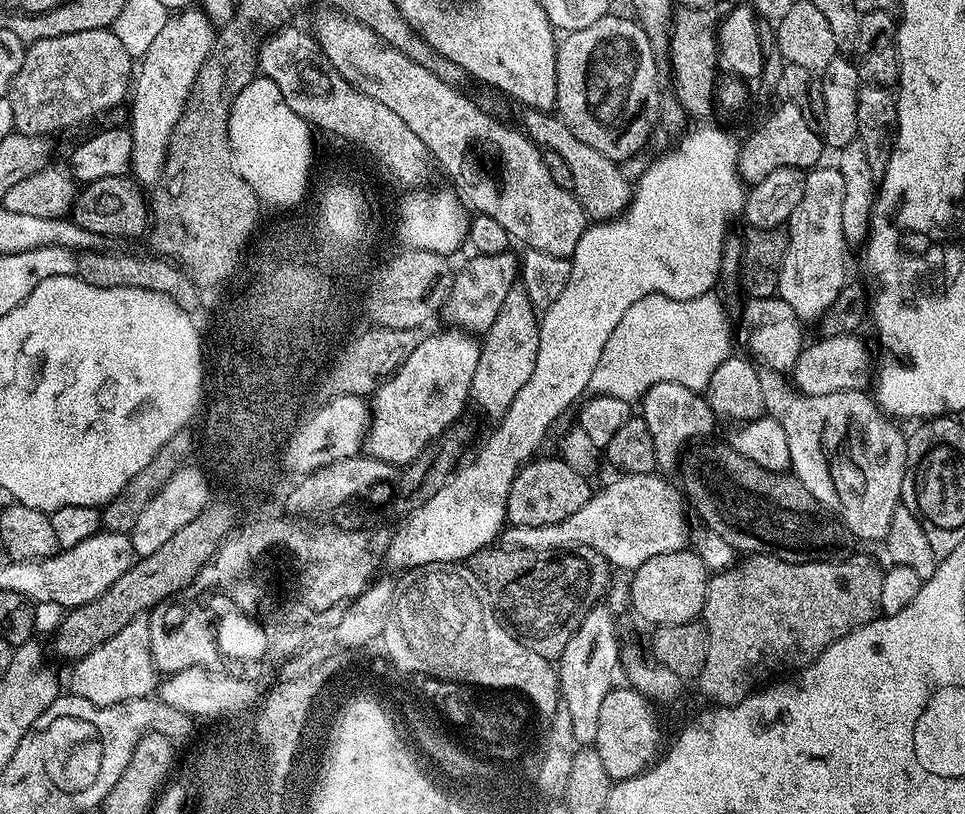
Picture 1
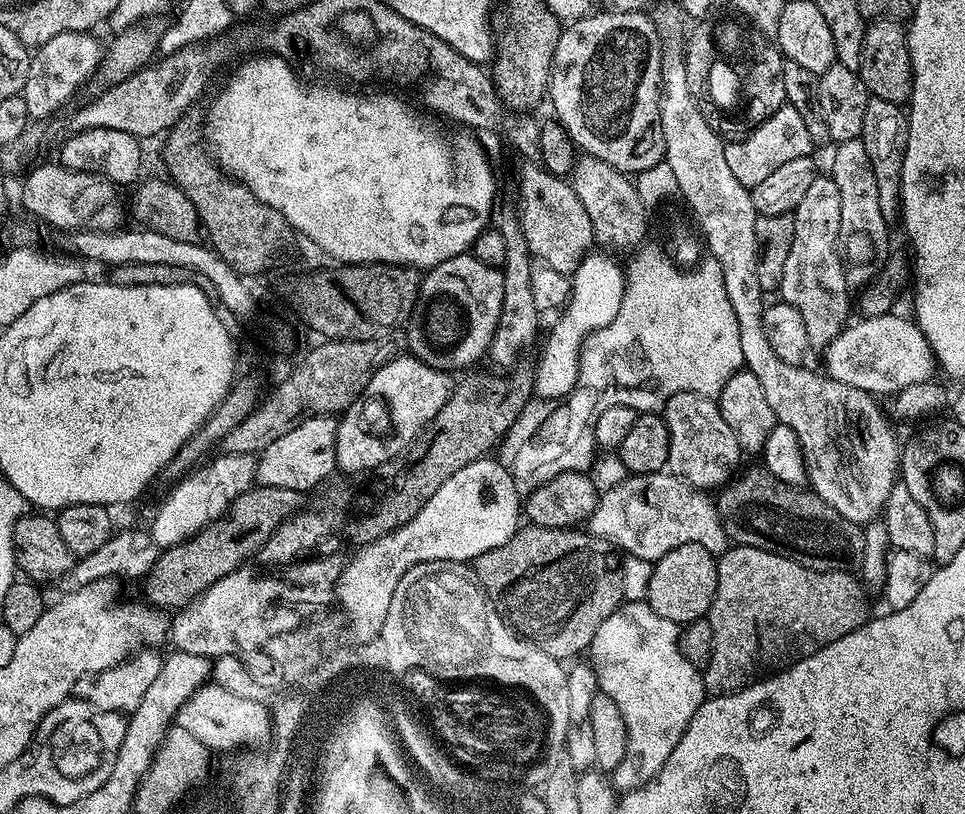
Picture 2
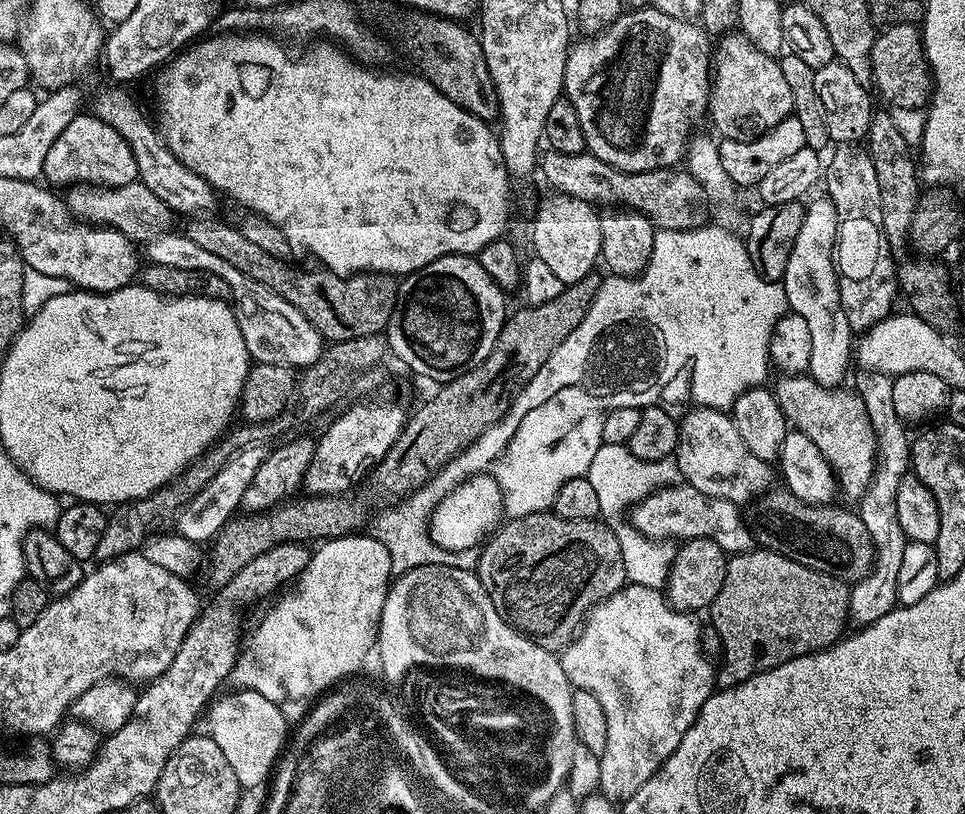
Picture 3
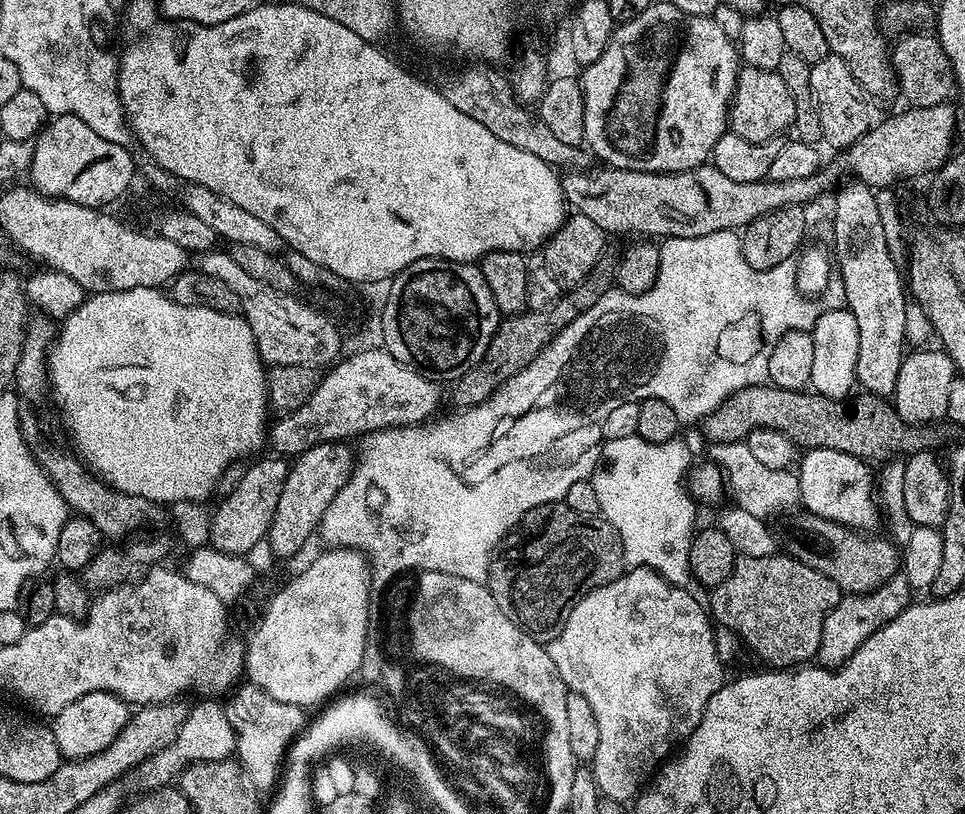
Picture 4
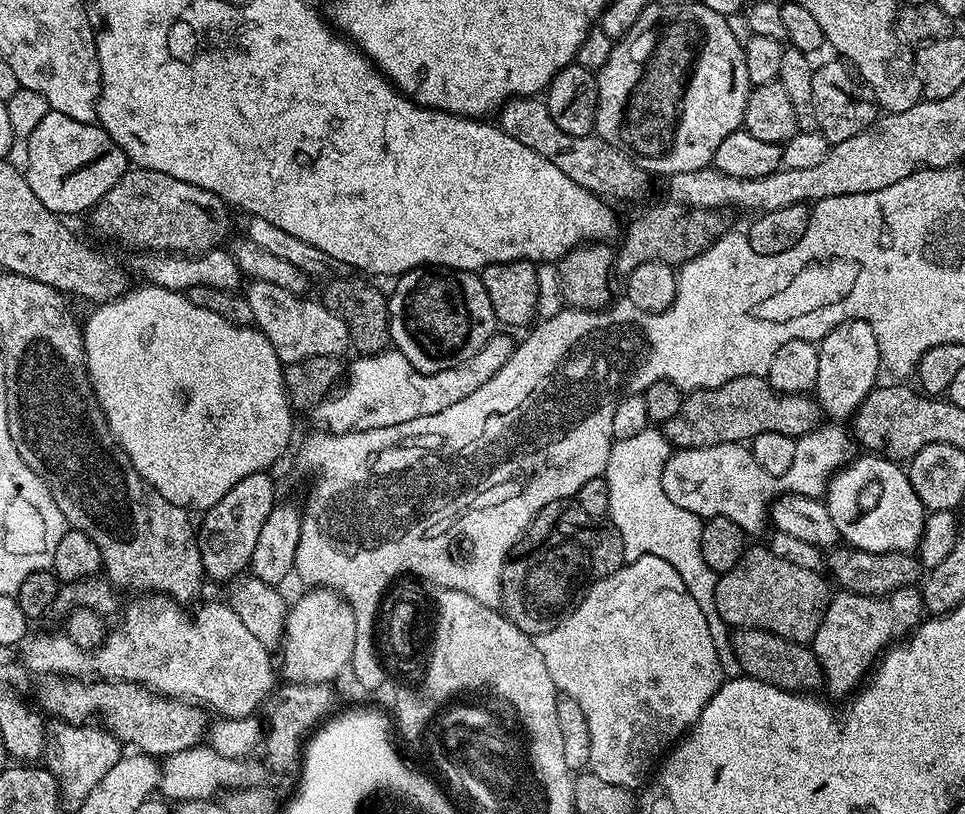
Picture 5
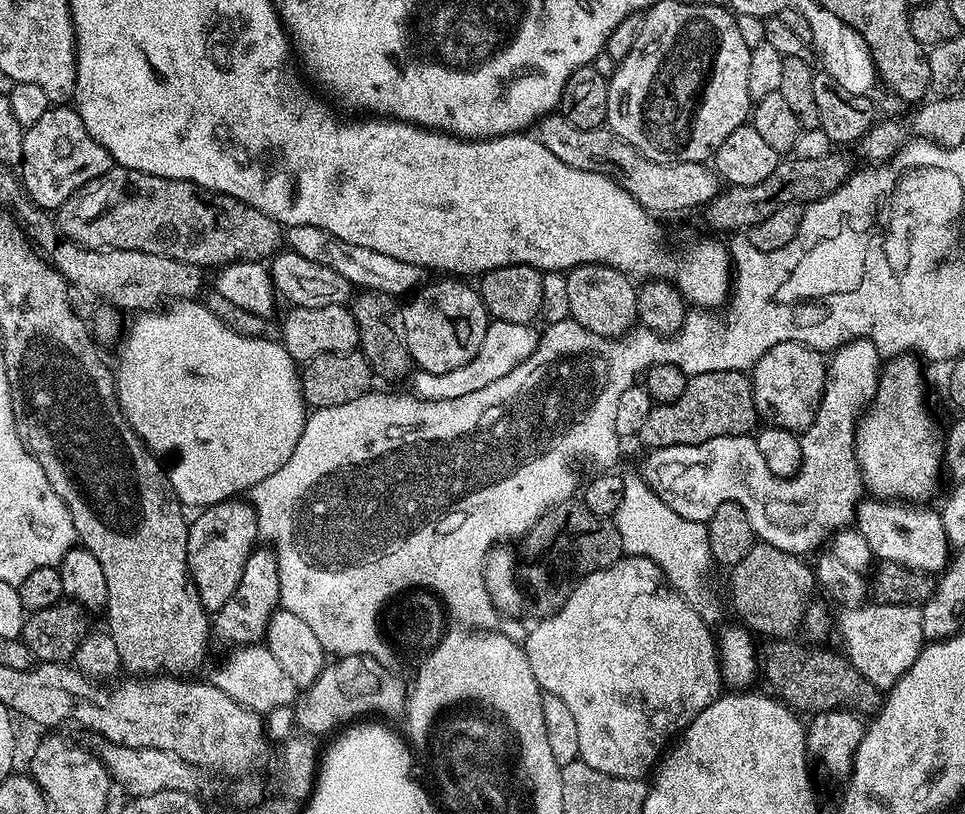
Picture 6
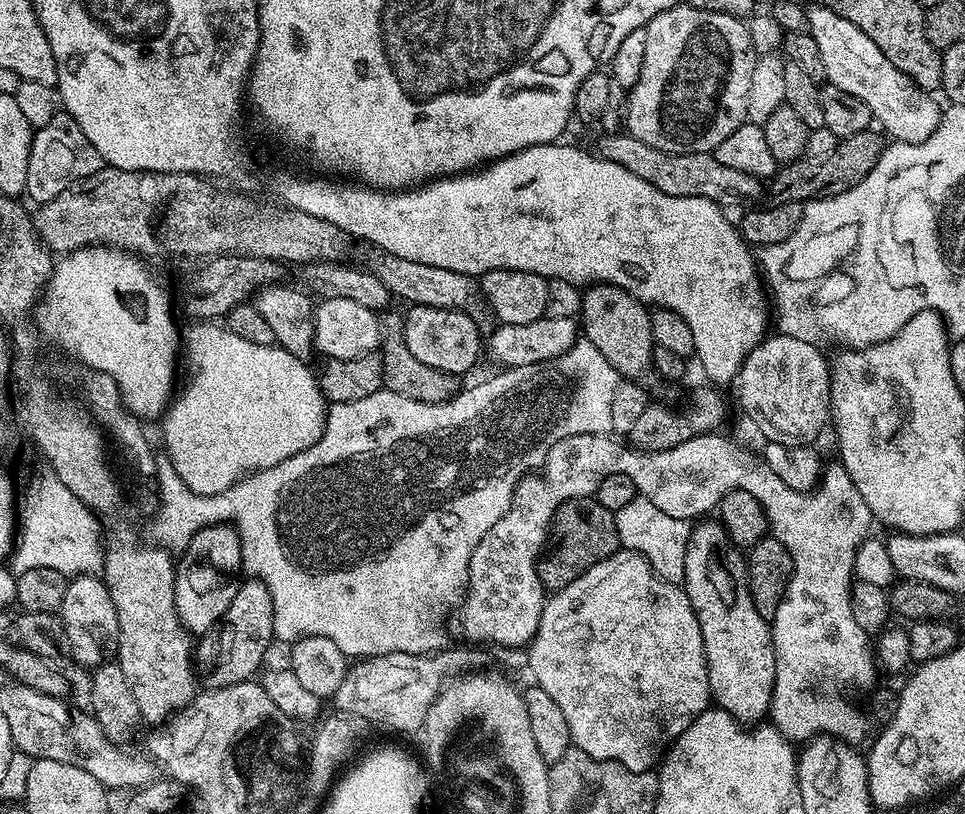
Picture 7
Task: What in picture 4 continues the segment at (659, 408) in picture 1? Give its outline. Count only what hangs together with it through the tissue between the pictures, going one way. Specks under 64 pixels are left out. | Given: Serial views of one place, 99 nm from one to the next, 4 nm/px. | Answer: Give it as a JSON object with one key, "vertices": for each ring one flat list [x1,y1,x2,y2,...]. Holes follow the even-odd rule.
{"vertices":[[735,440,725,444,712,444,707,459,720,467,724,477,727,495,732,496,731,503,755,516,771,518,775,512,787,513,800,504,800,487,796,472,792,468,769,470,766,465,757,462,750,454,746,442],[788,508,788,509,787,509]]}

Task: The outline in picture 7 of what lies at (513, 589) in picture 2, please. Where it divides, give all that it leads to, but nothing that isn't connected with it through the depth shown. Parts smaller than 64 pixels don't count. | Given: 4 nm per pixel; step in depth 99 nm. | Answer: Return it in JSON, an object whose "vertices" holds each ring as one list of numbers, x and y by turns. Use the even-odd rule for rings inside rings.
{"vertices":[[583,496,577,500,567,500,556,510,550,529,550,543,547,545,546,554,541,555,536,563,540,581,549,593,561,592,574,578,586,574,590,566,598,566,615,552,621,551,622,545,618,538,616,513,606,510,596,499]]}

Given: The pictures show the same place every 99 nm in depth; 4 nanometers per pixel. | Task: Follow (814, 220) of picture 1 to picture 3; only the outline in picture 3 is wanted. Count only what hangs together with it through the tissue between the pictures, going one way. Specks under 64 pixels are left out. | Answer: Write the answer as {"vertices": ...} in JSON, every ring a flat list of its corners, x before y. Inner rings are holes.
{"vertices":[[821,198,805,207,802,218,802,230,798,230,798,239,794,241,794,250,790,250,790,262,786,262,786,274,782,281,784,293,788,299,788,307,810,326,810,366,807,375,817,380,822,386,835,388,843,385,844,375,848,372,848,363,854,360,854,333,850,322,846,322,846,310,842,310,840,291,836,281,836,231,838,230,838,214,831,200]]}

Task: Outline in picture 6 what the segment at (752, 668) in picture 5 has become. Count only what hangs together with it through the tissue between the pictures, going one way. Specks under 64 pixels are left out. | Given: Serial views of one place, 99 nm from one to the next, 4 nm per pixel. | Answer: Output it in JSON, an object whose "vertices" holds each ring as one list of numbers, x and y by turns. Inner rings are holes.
{"vertices":[[769,639,760,650,760,668,779,699,793,711,805,714,846,708,870,718,883,704,883,691,862,678,845,657,836,650,808,648,796,640]]}

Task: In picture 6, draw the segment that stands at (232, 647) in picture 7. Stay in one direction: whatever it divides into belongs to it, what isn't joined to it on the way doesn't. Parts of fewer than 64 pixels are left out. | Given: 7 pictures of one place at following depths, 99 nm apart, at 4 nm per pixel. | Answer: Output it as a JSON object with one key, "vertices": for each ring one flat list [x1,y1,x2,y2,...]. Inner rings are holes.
{"vertices":[[257,546,252,549,250,558,246,558,246,570,242,570,242,582,238,582,238,590,234,590,230,602,226,602,226,606,222,606,211,617,210,628,215,639,217,636,232,644,228,646,260,644,267,637,270,618,280,607,280,567,276,553,271,547]]}

